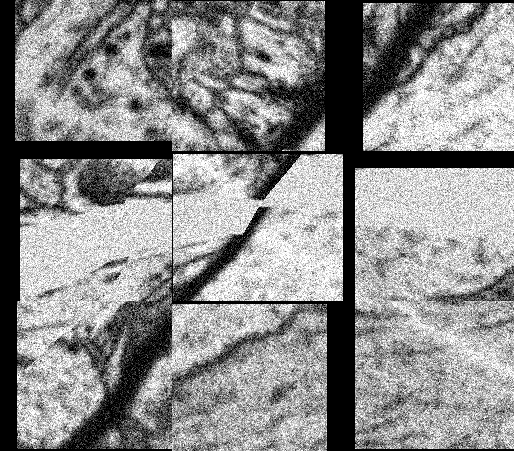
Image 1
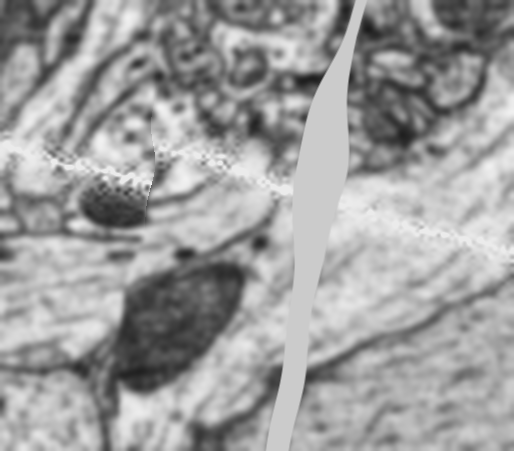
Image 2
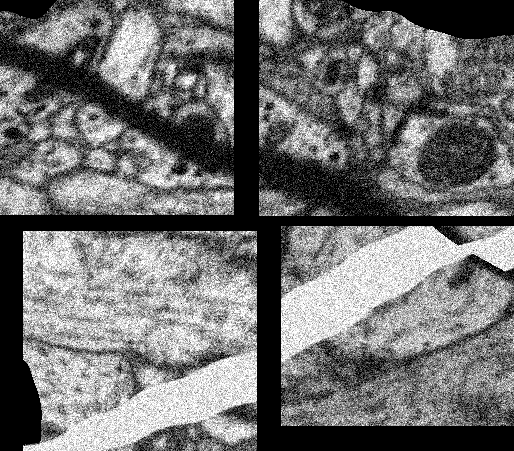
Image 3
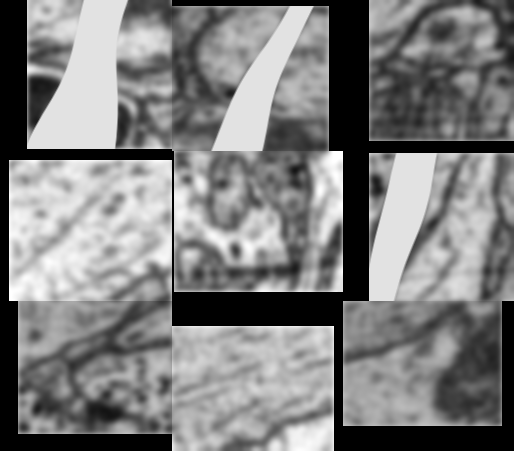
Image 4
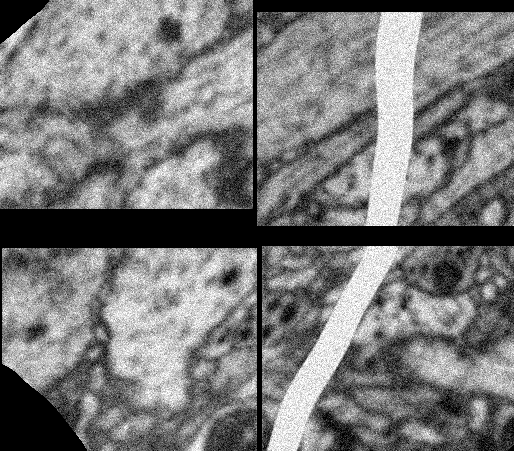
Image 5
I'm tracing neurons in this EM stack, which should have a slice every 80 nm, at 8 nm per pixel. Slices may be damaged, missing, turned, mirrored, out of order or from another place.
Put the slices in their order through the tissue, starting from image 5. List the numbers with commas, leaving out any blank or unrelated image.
5, 3, 4, 1, 2

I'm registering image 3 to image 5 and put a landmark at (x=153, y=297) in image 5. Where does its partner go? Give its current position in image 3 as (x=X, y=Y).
(x=447, y=300)

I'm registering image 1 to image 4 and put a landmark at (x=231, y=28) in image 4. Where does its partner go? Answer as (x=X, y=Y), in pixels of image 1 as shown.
(x=64, y=422)

